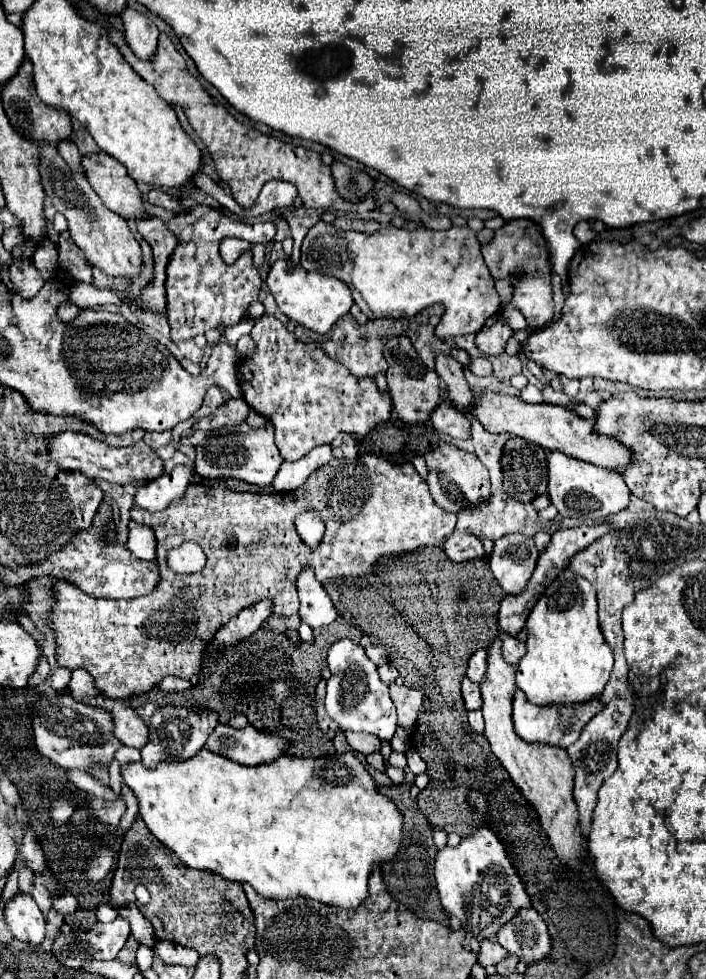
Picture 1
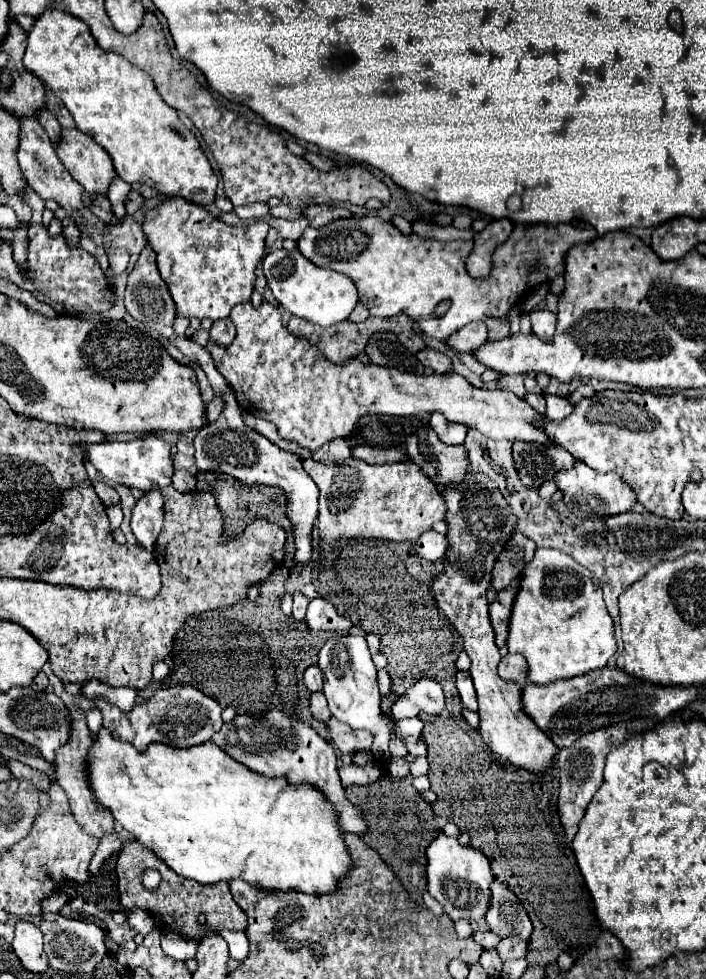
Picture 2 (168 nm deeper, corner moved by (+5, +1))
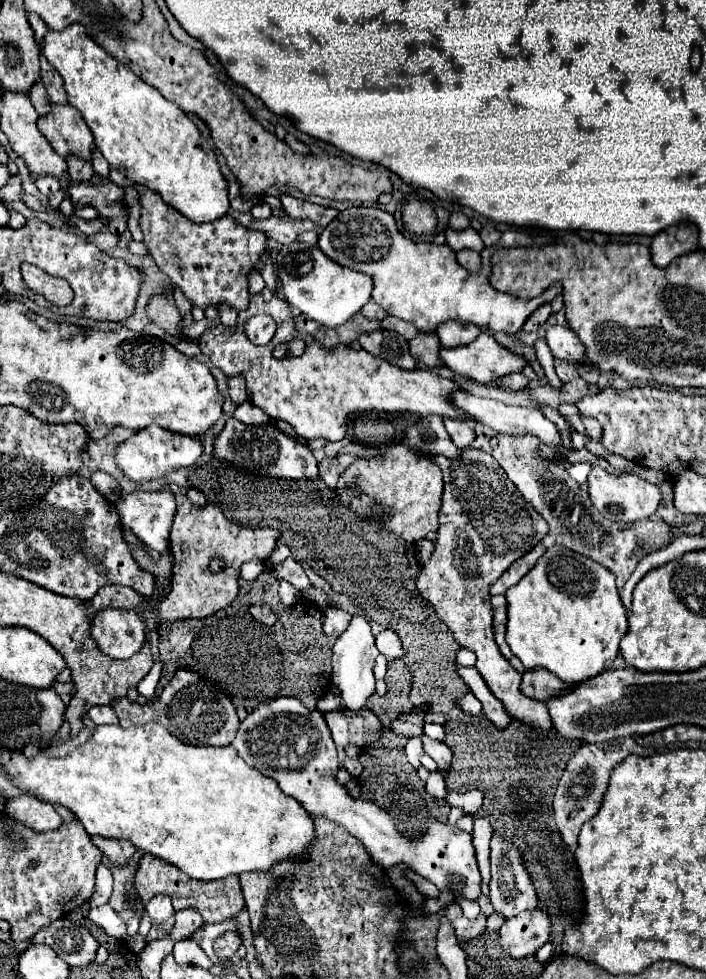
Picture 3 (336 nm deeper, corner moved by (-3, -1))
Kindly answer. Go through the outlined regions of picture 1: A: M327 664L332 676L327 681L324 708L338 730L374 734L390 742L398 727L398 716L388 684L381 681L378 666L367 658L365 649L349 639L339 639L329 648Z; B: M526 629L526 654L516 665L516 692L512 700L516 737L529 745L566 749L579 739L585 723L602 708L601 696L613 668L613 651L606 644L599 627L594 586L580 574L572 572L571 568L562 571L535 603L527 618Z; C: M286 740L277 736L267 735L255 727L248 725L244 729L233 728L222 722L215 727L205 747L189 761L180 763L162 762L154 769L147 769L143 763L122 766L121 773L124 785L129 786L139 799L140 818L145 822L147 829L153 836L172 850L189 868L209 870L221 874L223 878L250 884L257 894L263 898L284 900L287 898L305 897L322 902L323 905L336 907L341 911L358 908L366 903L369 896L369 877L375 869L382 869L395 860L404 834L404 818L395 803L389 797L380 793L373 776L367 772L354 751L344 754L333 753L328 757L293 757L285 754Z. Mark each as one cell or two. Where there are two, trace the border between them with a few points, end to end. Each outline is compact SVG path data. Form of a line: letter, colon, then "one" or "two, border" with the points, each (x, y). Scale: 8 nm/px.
A: one
B: two, border (516, 689), (520, 689), (537, 705), (575, 705), (585, 704), (597, 698), (600, 700)
C: two, border (204, 749), (206, 748), (224, 755), (228, 759), (247, 765), (263, 763), (284, 754)

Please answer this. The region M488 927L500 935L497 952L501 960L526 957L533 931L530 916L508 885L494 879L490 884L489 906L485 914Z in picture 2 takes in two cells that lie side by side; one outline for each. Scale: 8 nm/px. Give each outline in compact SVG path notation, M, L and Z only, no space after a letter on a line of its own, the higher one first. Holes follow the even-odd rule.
M494 879L490 884L489 906L485 914L488 927L500 938L517 936L529 942L533 931L530 916L508 885Z
M517 936L503 937L495 949L497 949L501 960L504 962L512 959L516 960L527 956L529 942Z

